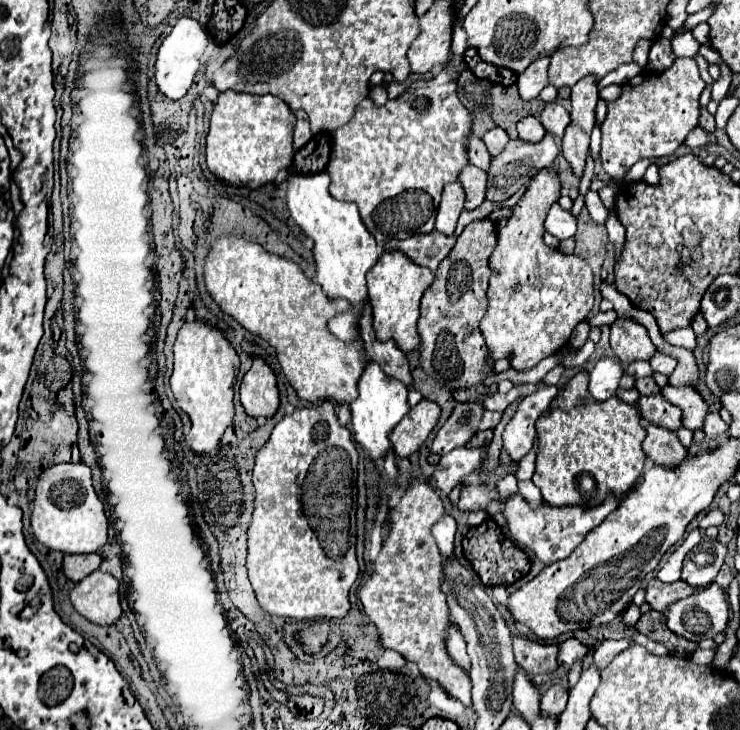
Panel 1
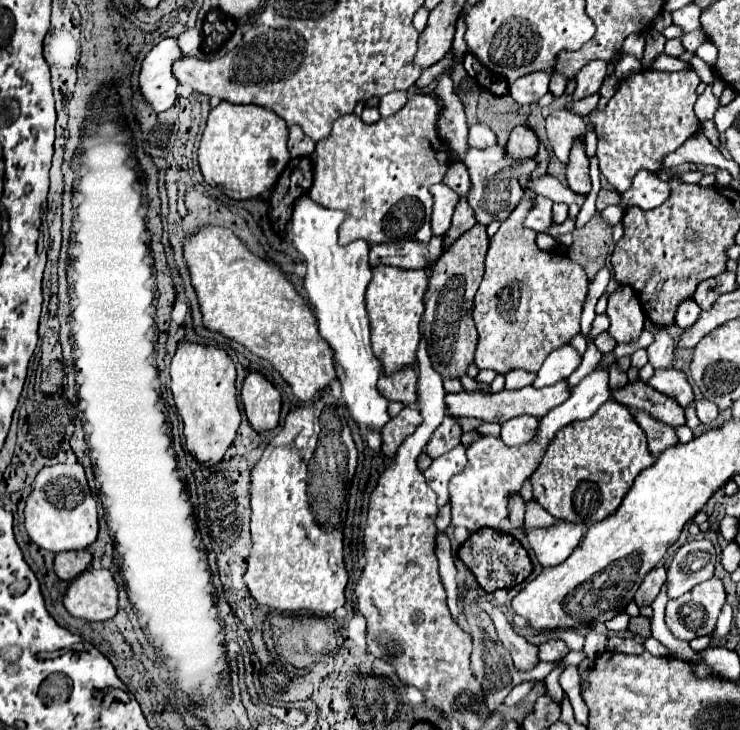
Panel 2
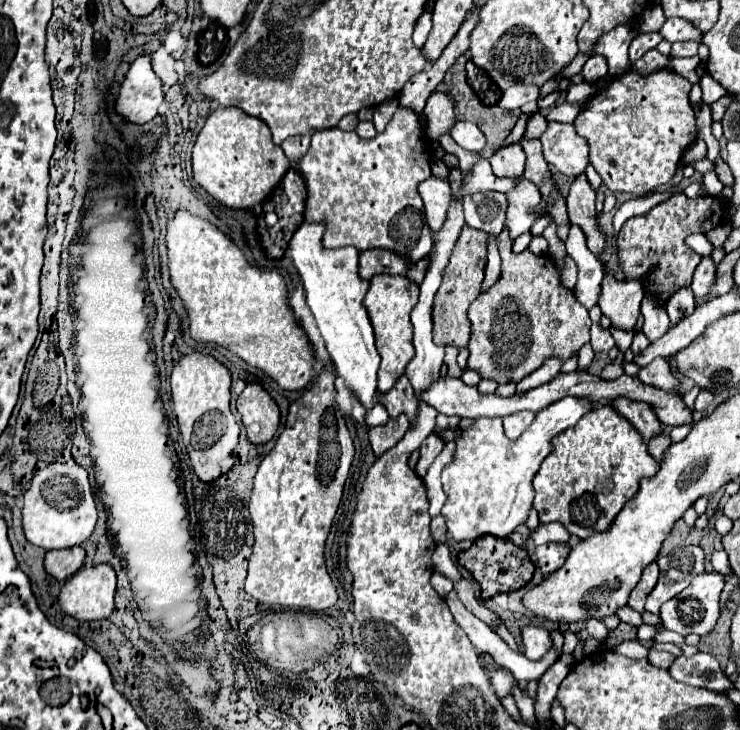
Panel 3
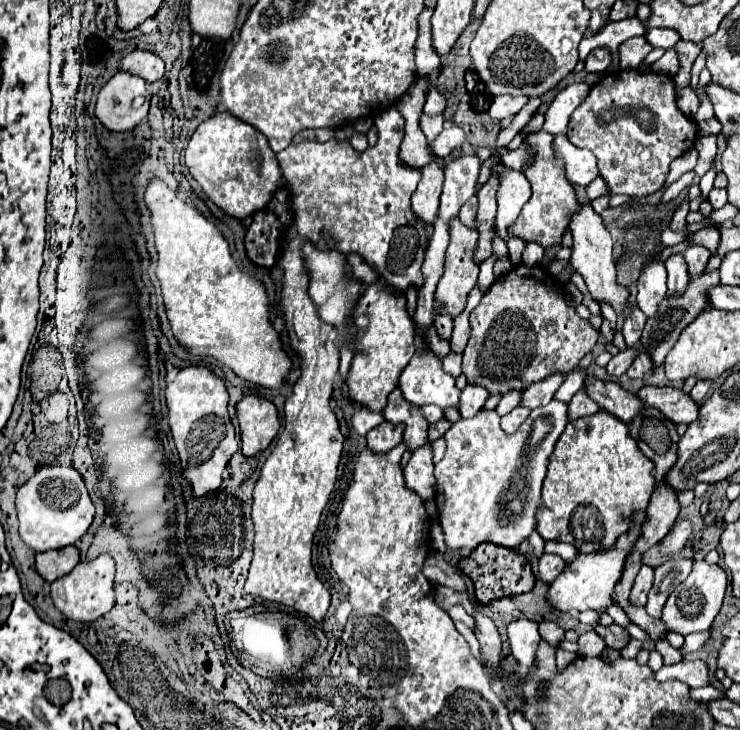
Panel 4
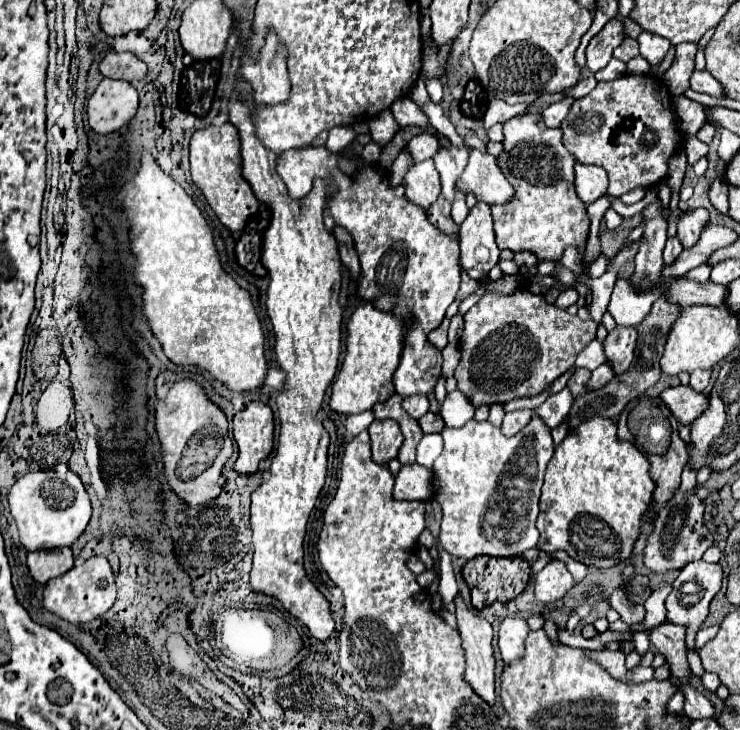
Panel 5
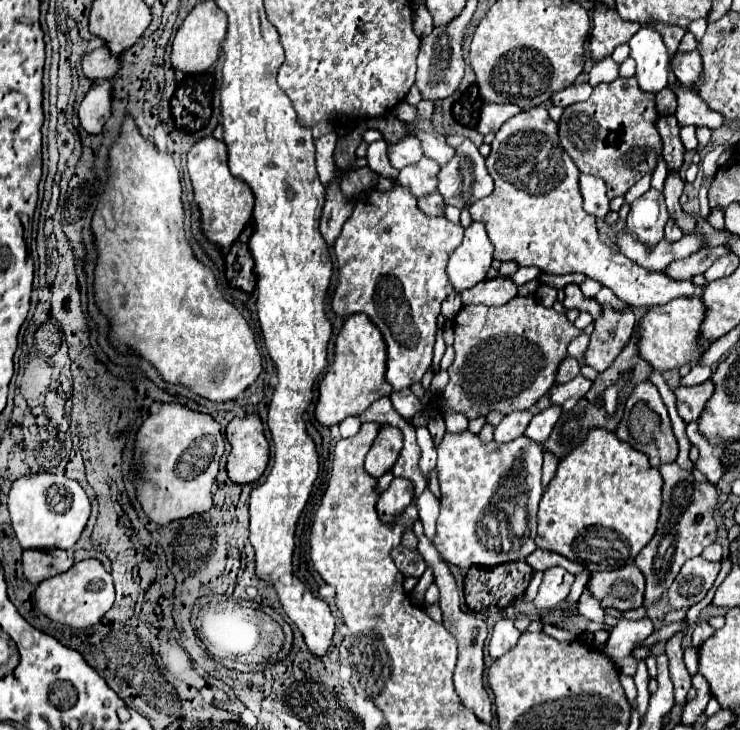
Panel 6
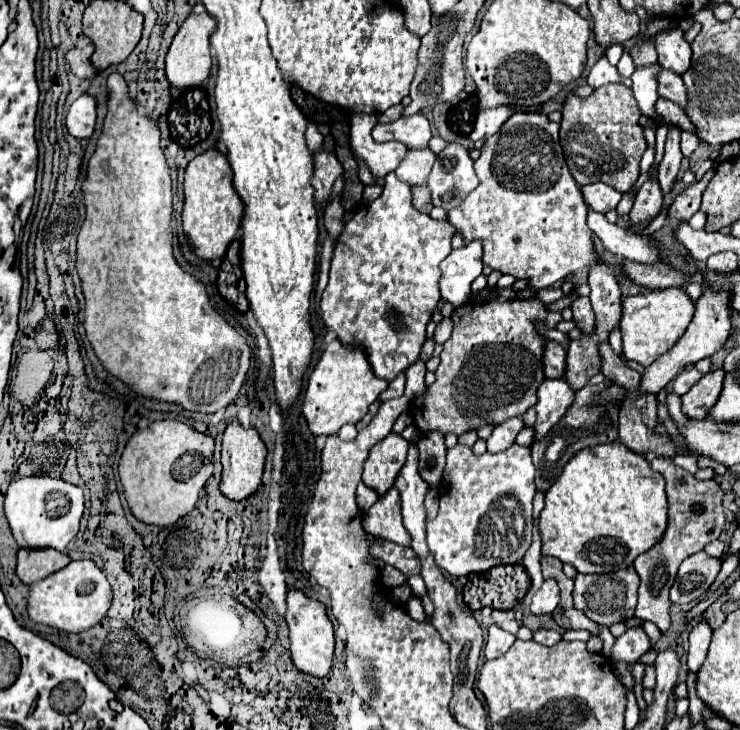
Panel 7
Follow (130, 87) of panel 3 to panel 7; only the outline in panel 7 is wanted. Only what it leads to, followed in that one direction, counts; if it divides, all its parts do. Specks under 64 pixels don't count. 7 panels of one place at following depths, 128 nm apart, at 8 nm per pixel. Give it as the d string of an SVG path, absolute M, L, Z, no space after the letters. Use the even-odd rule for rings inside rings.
M80 96L66 114L66 128L74 138L90 138L96 122L96 102L92 96Z

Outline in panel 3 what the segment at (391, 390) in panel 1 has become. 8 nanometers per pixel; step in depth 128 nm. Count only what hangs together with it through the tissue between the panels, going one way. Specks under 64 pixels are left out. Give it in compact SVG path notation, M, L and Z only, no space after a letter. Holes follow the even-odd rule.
M304 222L290 240L290 256L300 274L306 302L316 318L320 334L326 342L326 350L336 364L338 376L344 378L348 390L352 390L366 408L374 406L376 398L376 372L380 356L374 346L374 330L368 318L362 298L368 292L370 282L358 276L358 250L352 246L328 250L322 246L322 224Z

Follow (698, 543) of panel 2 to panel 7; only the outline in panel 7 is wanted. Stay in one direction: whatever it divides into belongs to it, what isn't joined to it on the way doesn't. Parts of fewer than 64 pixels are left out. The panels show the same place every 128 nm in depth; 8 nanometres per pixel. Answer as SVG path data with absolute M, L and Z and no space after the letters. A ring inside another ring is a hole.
M630 628L626 634L616 638L616 644L612 648L614 660L624 660L628 664L636 664L644 652L650 650L648 636L642 628Z

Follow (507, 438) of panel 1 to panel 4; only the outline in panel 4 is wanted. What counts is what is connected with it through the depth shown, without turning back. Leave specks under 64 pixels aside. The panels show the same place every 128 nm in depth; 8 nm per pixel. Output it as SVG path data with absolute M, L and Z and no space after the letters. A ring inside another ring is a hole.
M518 406L518 408L514 408L512 412L508 412L506 416L502 416L502 430L506 432L506 434L514 434L516 430L518 430L518 426L528 418L528 414L530 414L530 410L528 408L522 408L522 406Z

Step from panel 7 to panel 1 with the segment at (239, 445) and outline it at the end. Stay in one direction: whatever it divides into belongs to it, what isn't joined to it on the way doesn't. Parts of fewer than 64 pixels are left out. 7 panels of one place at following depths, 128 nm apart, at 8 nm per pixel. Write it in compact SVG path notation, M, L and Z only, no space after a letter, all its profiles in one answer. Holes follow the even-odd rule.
M254 358L252 368L240 384L240 400L246 412L254 418L270 418L280 406L276 376L262 358Z

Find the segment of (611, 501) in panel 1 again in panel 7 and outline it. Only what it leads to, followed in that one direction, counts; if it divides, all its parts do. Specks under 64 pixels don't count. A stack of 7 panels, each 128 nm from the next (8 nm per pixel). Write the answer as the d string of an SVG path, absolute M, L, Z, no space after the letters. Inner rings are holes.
M546 580L532 596L530 612L532 614L552 614L560 602L560 588L556 580Z

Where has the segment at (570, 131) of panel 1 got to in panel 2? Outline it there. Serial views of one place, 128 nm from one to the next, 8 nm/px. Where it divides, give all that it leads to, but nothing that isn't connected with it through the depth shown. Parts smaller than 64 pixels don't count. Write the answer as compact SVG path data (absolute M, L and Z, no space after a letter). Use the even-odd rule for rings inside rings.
M592 60L588 62L578 74L576 74L576 90L574 90L574 100L586 98L590 94L596 94L604 82L608 74L608 64L604 64L604 60ZM576 144L570 152L570 162L566 168L568 188L576 194L588 194L590 192L590 176L588 176L588 158L584 154L584 144Z

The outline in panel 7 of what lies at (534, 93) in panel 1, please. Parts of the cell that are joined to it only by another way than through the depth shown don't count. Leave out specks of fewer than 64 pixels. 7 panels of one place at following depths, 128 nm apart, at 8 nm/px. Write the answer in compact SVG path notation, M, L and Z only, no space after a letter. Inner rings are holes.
M498 106L498 108L482 108L478 110L478 116L474 118L472 130L468 134L470 140L486 140L492 134L496 134L502 124L510 118L512 110L510 106Z

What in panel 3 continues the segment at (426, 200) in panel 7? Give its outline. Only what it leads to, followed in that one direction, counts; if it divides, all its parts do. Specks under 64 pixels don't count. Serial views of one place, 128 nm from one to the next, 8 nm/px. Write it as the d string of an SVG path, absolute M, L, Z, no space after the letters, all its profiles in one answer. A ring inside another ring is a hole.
M464 226L456 246L452 250L452 258L444 270L444 280L440 290L436 292L434 300L434 340L440 346L454 344L456 348L466 348L470 338L470 320L466 316L468 306L472 300L480 294L480 284L484 278L484 264L486 264L486 246L488 246L488 234L474 230L470 226Z

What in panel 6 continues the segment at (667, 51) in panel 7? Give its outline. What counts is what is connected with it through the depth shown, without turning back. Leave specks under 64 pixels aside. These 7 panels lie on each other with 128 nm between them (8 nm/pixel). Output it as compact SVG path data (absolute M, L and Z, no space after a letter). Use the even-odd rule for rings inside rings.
M692 50L692 52L676 52L674 58L670 60L670 68L674 72L674 76L682 82L682 84L688 84L690 88L694 88L694 82L698 80L698 76L702 74L702 60L700 60L700 54L698 50Z

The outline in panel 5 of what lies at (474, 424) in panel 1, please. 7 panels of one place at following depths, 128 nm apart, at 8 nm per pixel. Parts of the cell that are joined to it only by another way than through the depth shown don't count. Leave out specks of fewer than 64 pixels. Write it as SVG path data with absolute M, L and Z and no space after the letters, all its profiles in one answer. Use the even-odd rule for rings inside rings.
M420 464L402 466L396 474L392 496L396 500L428 500L432 496L432 472Z

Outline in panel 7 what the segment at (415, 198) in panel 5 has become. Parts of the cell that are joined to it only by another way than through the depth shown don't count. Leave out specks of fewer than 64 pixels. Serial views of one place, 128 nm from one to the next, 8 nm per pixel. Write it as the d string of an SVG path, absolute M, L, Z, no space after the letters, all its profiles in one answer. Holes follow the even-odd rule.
M412 148L408 150L408 154L404 156L404 160L398 164L398 168L394 170L394 174L404 180L410 186L416 184L426 184L428 174L432 164L436 162L436 156L428 150L428 148Z

